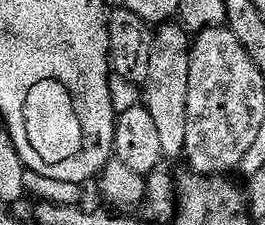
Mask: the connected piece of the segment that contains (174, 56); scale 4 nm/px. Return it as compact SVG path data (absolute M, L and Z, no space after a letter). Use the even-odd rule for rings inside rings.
M164 23L155 30L150 51L150 71L142 89L143 108L150 111L161 138L164 156L170 162L181 160L186 147L186 101L190 95L190 37L179 24Z

